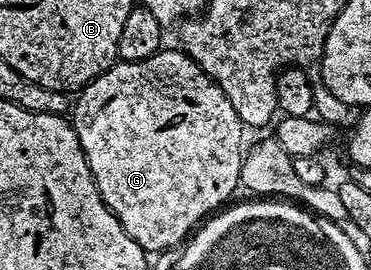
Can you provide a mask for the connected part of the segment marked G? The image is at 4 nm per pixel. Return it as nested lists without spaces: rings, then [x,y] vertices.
[[[162,48],[155,56],[138,62],[123,62],[120,60],[114,62],[99,77],[81,87],[76,95],[75,105],[71,110],[71,125],[74,132],[77,133],[79,144],[83,148],[85,159],[91,168],[93,179],[97,181],[97,187],[107,204],[107,208],[111,208],[111,212],[119,220],[119,224],[123,224],[127,236],[131,236],[131,240],[135,240],[135,244],[142,246],[146,252],[169,250],[172,246],[177,245],[180,247],[198,229],[199,223],[208,219],[214,212],[220,211],[229,202],[227,200],[232,196],[233,189],[238,189],[241,180],[241,159],[243,157],[243,145],[241,146],[242,122],[236,115],[230,101],[227,100],[227,96],[224,95],[223,90],[219,88],[216,80],[209,78],[201,70],[200,64],[193,62],[192,58],[180,48],[174,48],[174,50]]]

